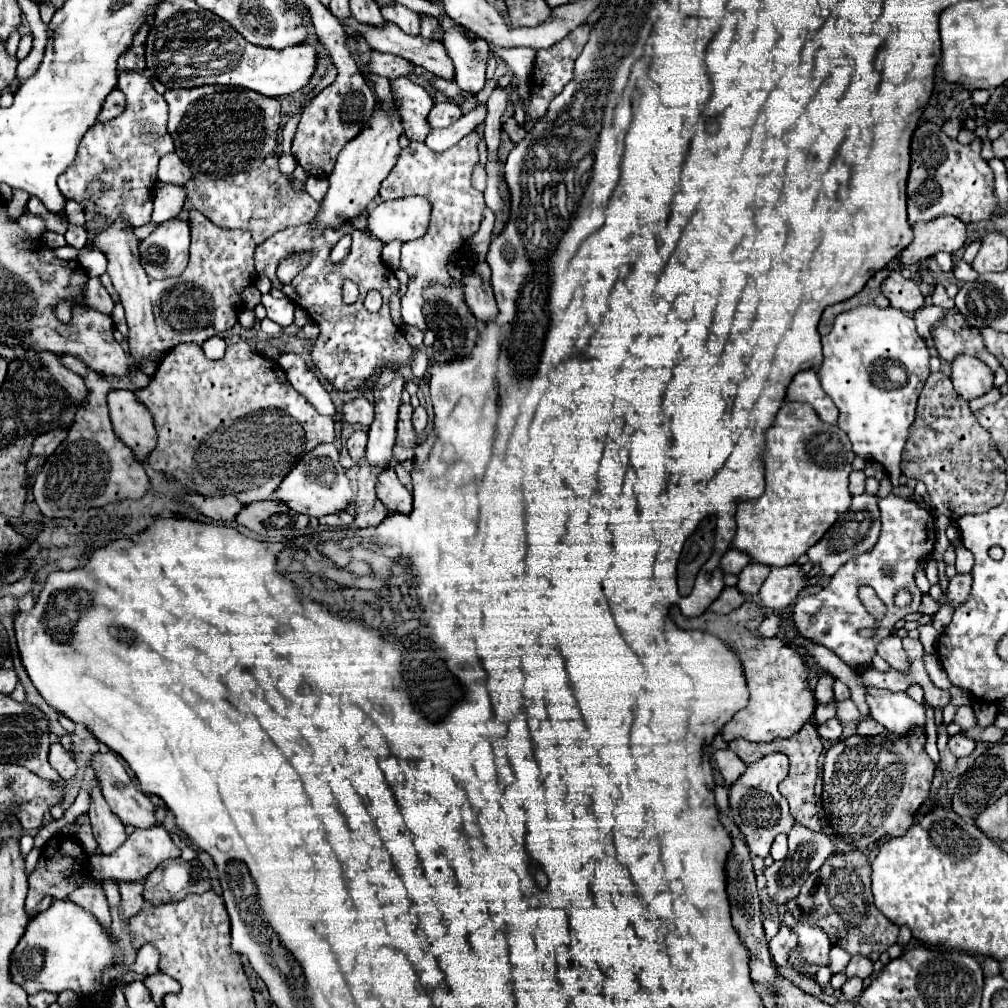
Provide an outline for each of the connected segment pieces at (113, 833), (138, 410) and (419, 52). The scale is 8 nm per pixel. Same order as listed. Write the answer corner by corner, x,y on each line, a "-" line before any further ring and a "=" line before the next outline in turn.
94,786
90,796
92,796
92,802
90,802
88,816
92,822
94,836
98,840
100,854
110,854
126,842
126,830
124,830
122,822
108,808
108,804
100,792
100,786
=
126,390
110,392
108,406
116,436
134,452
140,464
146,462
156,448
156,430
150,412
136,400
134,392
=
348,18
346,22
362,34
362,38
370,44
372,50
402,56
412,64
426,68
434,76
442,76
444,80
454,80
454,64
442,42
426,40
422,36
408,36
390,22
384,28
364,26
358,24
354,18

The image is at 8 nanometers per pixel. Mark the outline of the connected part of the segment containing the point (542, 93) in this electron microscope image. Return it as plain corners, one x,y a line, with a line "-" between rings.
580,26
576,30
572,30
564,40
560,40
558,44
546,48
546,50
538,50
536,54
536,64
532,70
532,88
530,88
530,106
528,106
528,116
530,118
542,118
548,110
548,104
552,102
554,96
558,96
562,92
562,88
568,84
568,80
572,80
572,68
574,68
574,60
578,58
578,54
582,52
586,40
590,34
590,26

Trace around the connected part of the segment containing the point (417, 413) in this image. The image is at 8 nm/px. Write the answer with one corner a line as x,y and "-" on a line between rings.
418,406
418,408
414,410
414,416
412,416
412,424
414,424
414,430
416,430
418,434
422,434
422,432
426,430
426,422
428,422
426,410
424,410
424,406

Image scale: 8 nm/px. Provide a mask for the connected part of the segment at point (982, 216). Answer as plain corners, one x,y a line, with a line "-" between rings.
922,122
912,138
912,168
908,178
908,220
934,220
938,216
956,216
962,222
988,220
993,216
992,170
980,154
944,134
938,124

